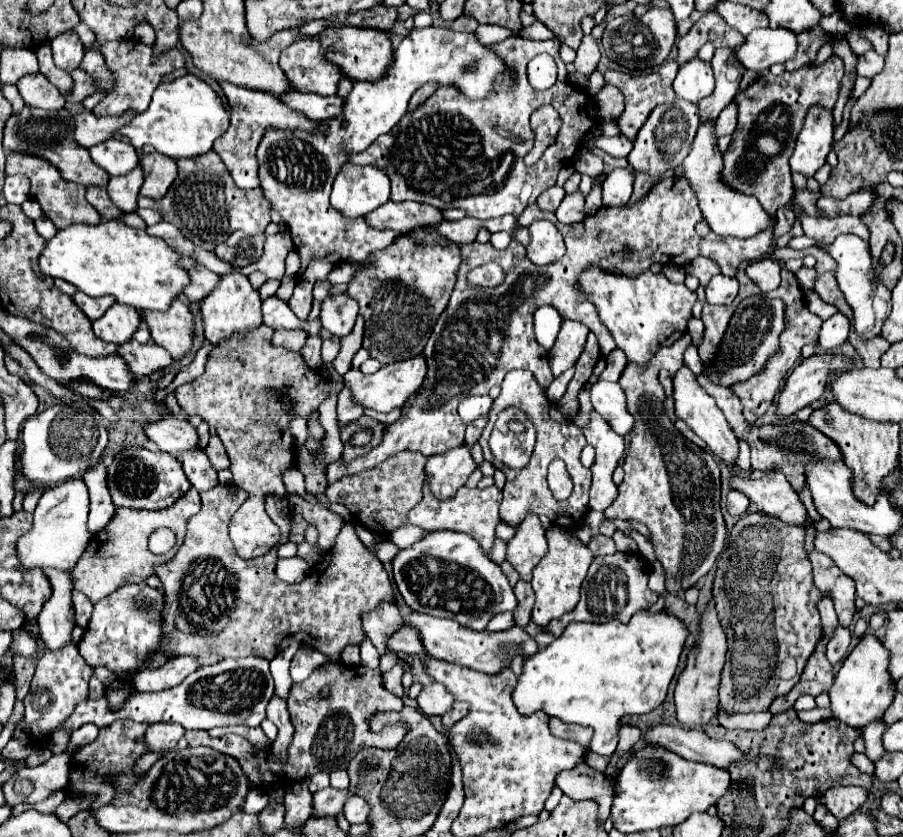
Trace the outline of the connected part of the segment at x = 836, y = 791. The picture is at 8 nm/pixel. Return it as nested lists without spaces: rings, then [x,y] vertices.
[[[834,786],[820,798],[820,804],[824,804],[838,820],[842,820],[864,804],[864,796],[866,792],[858,786]]]

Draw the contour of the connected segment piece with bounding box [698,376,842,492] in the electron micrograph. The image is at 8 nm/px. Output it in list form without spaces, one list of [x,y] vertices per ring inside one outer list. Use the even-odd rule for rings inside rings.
[[[698,376],[698,382],[716,400],[716,404],[724,412],[730,428],[734,430],[736,438],[748,442],[748,446],[750,446],[750,462],[752,462],[754,470],[766,470],[770,466],[778,466],[788,476],[788,482],[792,484],[792,488],[798,492],[806,484],[806,480],[804,480],[804,464],[808,460],[816,460],[818,456],[820,458],[824,456],[824,458],[830,458],[830,460],[836,460],[836,462],[842,460],[838,446],[830,438],[826,438],[824,434],[820,434],[816,428],[812,428],[810,424],[806,424],[806,422],[796,422],[796,424],[788,424],[788,426],[772,426],[772,424],[770,426],[754,426],[754,424],[748,424],[740,416],[740,400],[730,388],[714,386],[704,376],[702,378]]]

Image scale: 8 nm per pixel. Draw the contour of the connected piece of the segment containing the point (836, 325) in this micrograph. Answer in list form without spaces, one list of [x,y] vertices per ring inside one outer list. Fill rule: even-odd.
[[[838,312],[822,324],[822,330],[818,334],[818,344],[822,350],[832,350],[842,342],[846,342],[848,334],[850,334],[850,320],[842,312]]]

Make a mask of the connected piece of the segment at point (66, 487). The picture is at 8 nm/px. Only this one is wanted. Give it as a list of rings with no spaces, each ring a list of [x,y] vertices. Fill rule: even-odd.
[[[76,478],[56,488],[46,488],[42,500],[34,510],[34,524],[28,534],[18,540],[18,558],[28,568],[58,568],[70,570],[76,566],[92,534],[86,528],[88,516],[88,490],[86,484]]]

